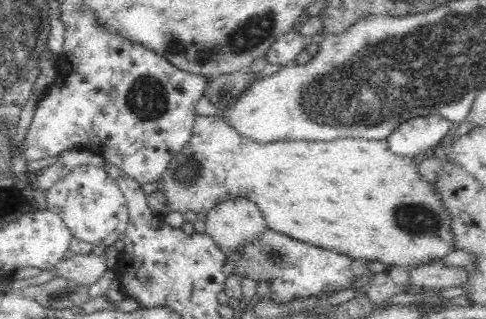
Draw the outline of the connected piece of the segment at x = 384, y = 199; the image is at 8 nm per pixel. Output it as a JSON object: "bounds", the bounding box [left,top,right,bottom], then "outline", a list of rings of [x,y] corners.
{"bounds":[157,112,454,267],"outline":[[[222,112],[214,115],[197,115],[193,125],[193,132],[190,141],[181,149],[181,152],[173,155],[173,161],[168,166],[164,179],[157,181],[160,183],[160,191],[164,192],[166,196],[166,206],[170,212],[185,212],[192,211],[196,214],[208,214],[216,205],[223,203],[223,201],[230,201],[235,198],[246,198],[258,206],[266,226],[278,233],[286,233],[288,237],[294,237],[298,241],[306,241],[306,244],[317,246],[321,249],[328,249],[336,251],[340,254],[349,256],[352,259],[369,261],[378,261],[386,264],[389,267],[393,266],[422,266],[434,264],[435,261],[441,261],[452,251],[454,248],[454,238],[452,233],[452,218],[448,214],[448,210],[444,208],[444,204],[440,202],[440,196],[434,188],[433,182],[426,182],[422,180],[417,170],[418,165],[412,162],[410,157],[402,157],[396,153],[392,153],[387,146],[385,140],[362,140],[358,138],[342,138],[330,143],[322,143],[322,141],[294,141],[290,143],[288,140],[280,140],[280,143],[267,143],[260,144],[254,140],[250,140],[236,128],[232,127],[226,116]]]}

